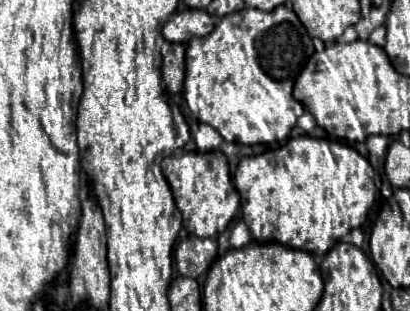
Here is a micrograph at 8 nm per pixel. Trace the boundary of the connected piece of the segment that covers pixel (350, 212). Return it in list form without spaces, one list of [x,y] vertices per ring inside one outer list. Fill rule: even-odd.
[[[297,136],[275,150],[245,156],[237,166],[233,182],[241,196],[243,222],[249,226],[255,241],[277,242],[323,256],[335,244],[347,240],[349,232],[362,226],[367,219],[378,192],[371,178],[371,169],[371,164],[347,144],[327,138]]]

